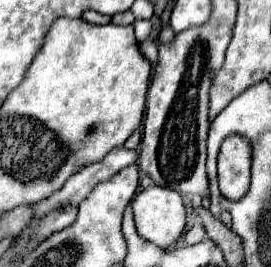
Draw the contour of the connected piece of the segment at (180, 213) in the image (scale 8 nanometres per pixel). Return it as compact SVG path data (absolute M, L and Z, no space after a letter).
M148 186L132 200L138 234L158 248L170 248L186 226L186 208L176 190Z

